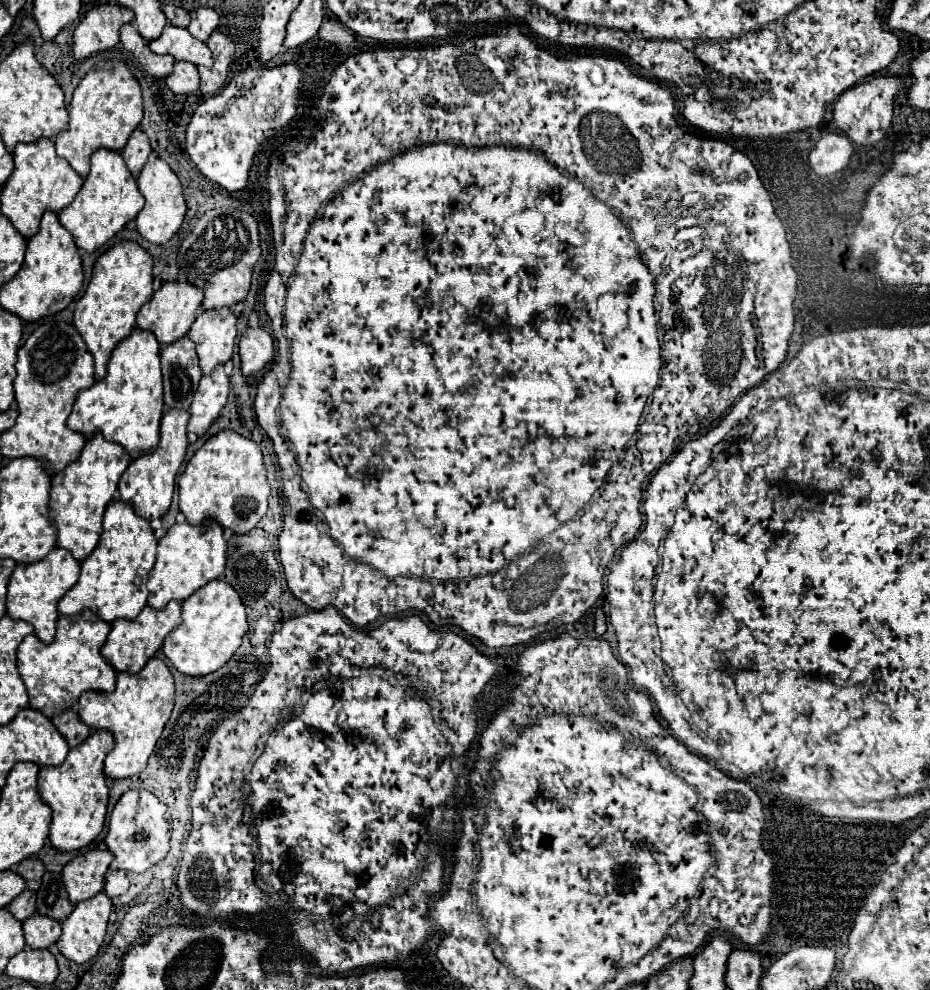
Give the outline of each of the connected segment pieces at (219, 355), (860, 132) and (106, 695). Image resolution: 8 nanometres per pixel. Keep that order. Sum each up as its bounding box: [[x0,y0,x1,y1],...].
[[188,308,238,374],[834,76,910,146],[78,658,174,778]]

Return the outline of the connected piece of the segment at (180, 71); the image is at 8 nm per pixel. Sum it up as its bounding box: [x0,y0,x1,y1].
[166,60,200,94]

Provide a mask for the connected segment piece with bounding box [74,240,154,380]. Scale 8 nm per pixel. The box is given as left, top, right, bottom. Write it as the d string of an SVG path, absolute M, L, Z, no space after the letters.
M120 240L98 256L86 292L76 302L74 326L82 334L90 354L94 356L96 380L106 374L106 364L114 346L132 332L136 314L144 302L154 294L152 288L152 256L138 242Z

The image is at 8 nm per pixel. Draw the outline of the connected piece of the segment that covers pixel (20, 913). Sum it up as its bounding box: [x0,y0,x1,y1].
[8,890,36,922]

